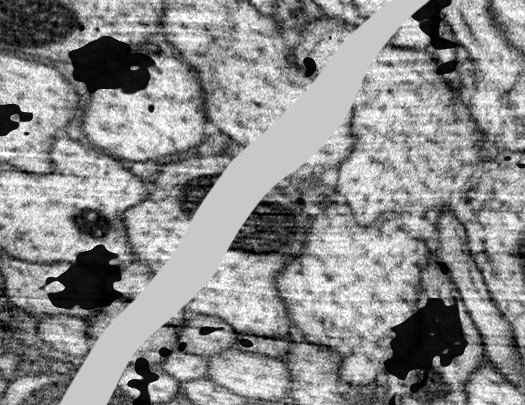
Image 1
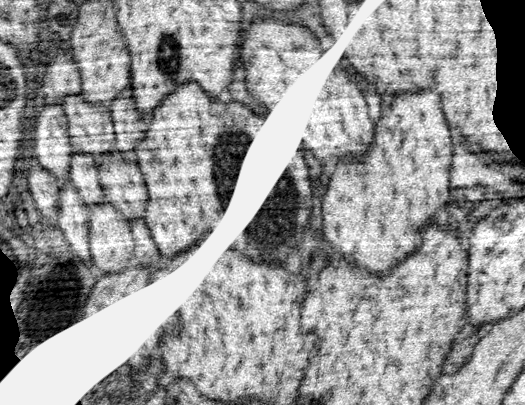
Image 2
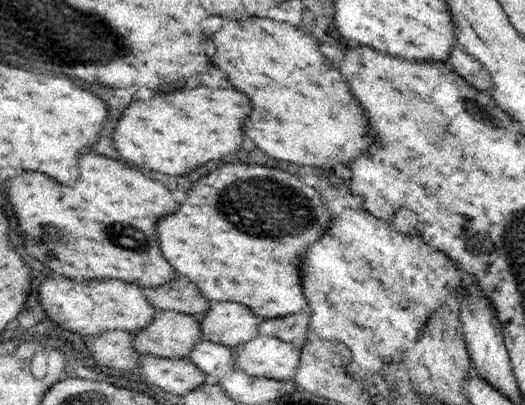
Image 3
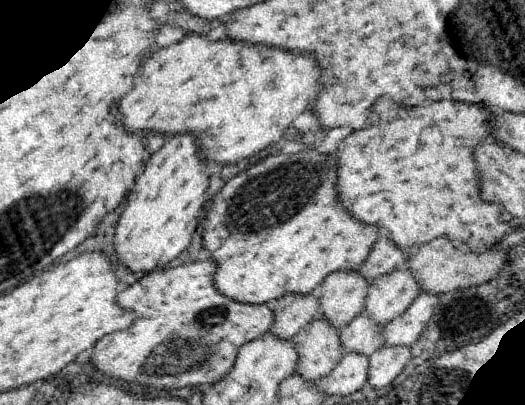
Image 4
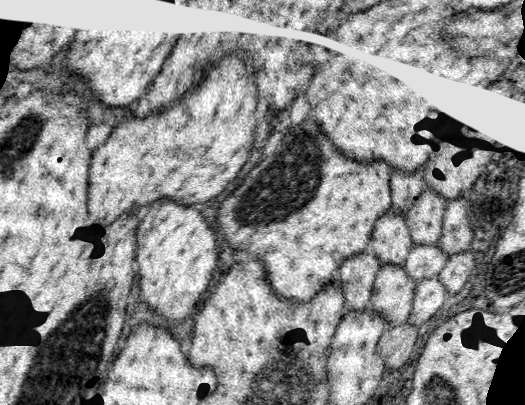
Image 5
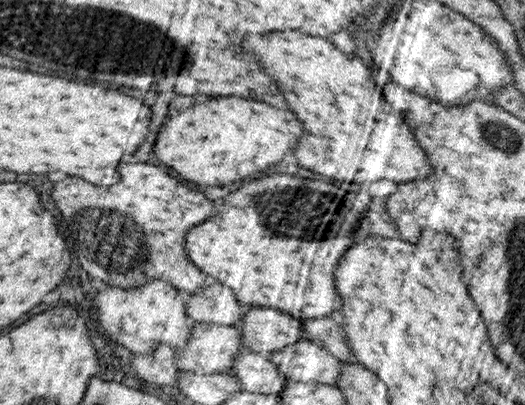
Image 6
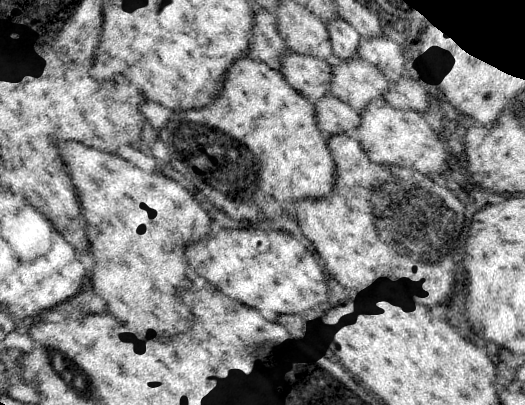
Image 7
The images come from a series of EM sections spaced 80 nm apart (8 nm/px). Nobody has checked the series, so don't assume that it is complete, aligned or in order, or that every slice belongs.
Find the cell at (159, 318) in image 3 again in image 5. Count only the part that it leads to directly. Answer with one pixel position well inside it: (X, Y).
(393, 293)

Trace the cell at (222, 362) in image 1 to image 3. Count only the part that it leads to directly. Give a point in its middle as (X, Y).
(263, 357)

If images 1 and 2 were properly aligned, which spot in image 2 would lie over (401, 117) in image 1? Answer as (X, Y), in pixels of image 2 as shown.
(406, 301)

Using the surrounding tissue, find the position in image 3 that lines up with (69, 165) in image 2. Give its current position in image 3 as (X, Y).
(183, 363)

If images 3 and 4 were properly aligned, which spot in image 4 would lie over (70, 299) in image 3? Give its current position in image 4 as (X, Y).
(220, 399)

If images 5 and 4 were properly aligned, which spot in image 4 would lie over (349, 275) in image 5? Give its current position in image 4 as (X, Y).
(295, 298)

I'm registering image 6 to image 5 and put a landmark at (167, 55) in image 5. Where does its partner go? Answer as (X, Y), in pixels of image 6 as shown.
(404, 84)

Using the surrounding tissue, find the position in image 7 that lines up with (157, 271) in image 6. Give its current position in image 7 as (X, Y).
(383, 178)

